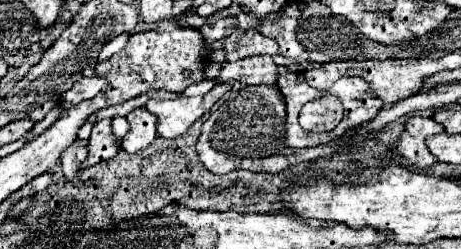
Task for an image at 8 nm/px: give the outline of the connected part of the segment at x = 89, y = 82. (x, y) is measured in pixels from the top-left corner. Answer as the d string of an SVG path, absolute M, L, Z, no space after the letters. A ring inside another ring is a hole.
M95 76L83 78L83 80L75 82L73 88L61 96L61 104L63 104L63 108L77 106L79 102L89 100L95 94L99 94L103 90L103 86L105 86L105 78L95 78Z

